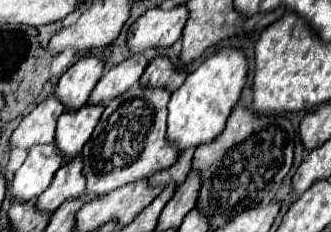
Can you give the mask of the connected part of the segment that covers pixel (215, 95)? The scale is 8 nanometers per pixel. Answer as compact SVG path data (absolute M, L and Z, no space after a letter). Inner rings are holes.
M218 51L210 55L196 71L192 71L182 87L172 93L168 103L168 131L166 141L176 147L178 155L190 147L202 147L214 141L226 125L234 105L240 99L240 91L246 85L248 65L242 51Z

